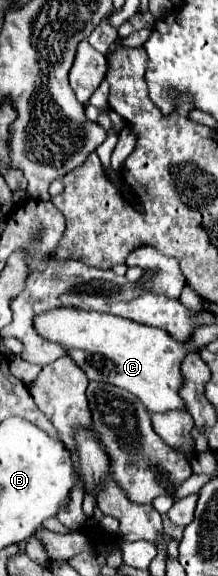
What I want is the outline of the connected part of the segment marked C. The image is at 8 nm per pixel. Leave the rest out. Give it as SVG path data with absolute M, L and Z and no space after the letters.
M57 308L47 310L45 314L37 314L33 326L45 340L65 346L67 356L81 370L85 370L89 380L109 382L129 390L147 406L149 412L185 410L185 404L177 394L183 382L179 364L191 348L169 338L165 330L141 326L119 316L85 312L77 308Z

